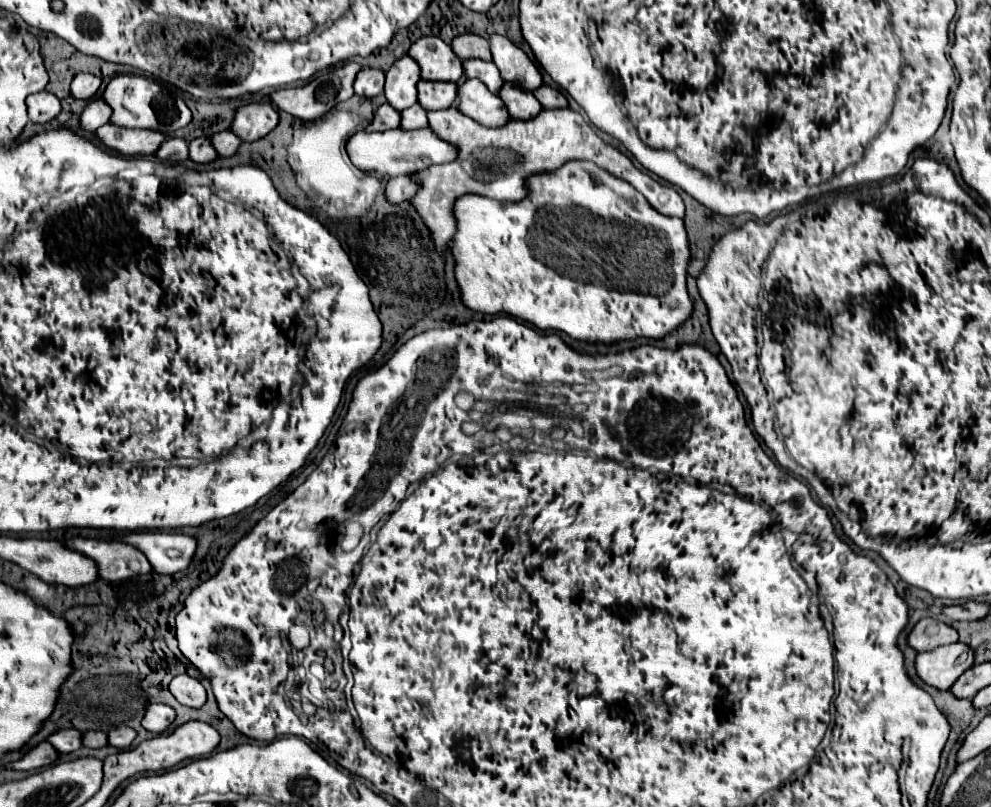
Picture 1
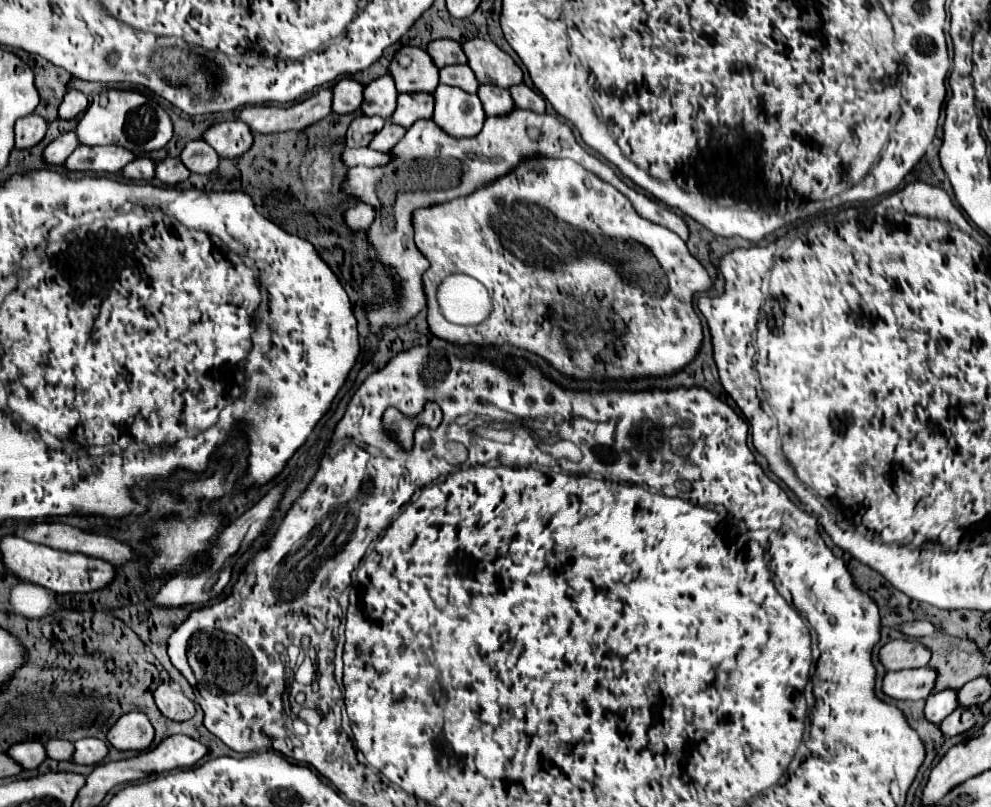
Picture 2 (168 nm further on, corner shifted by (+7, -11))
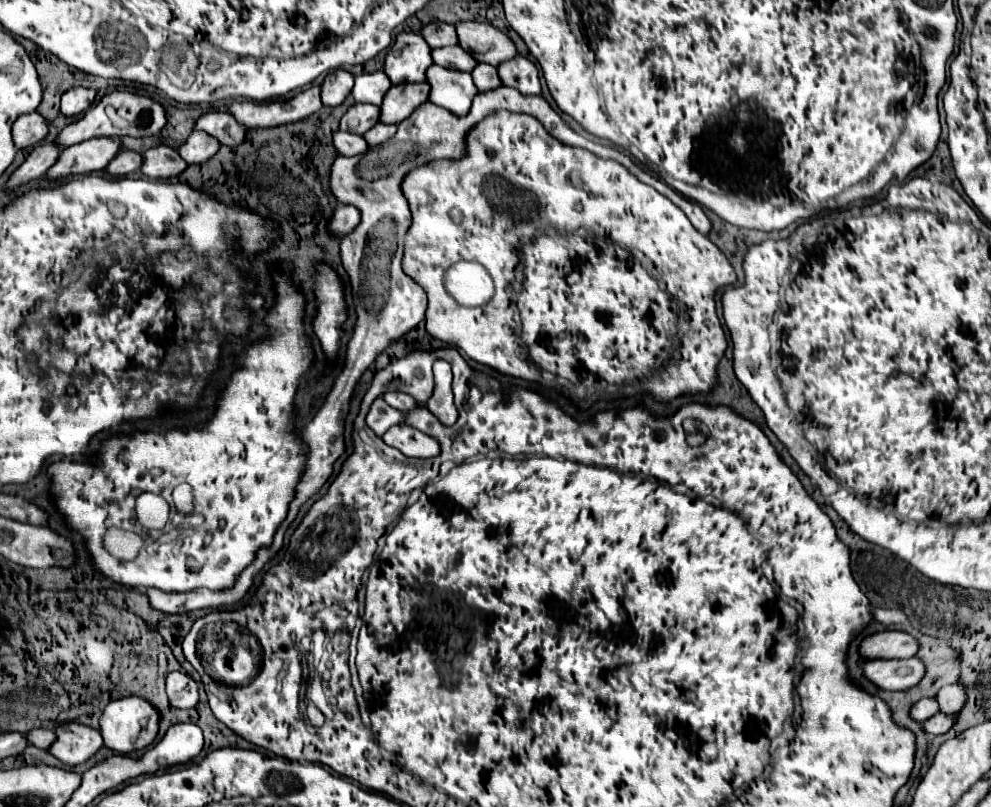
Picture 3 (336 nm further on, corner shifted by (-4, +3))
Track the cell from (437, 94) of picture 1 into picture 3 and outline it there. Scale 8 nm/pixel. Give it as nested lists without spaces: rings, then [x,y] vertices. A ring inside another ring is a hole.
[[[402,82],[398,86],[392,86],[388,94],[384,96],[384,102],[380,106],[380,122],[386,124],[398,124],[404,118],[408,118],[422,102],[426,102],[430,96],[430,84],[428,82]]]

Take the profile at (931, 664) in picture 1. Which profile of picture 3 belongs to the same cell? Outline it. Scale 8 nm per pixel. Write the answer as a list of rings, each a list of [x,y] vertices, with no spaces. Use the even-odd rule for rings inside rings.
[[[920,658],[868,660],[862,668],[866,678],[884,690],[906,690],[916,686],[926,674],[926,666]]]

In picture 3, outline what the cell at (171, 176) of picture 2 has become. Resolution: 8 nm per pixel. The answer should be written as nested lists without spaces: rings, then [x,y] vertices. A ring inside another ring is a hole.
[[[156,146],[144,152],[144,164],[142,164],[142,174],[152,178],[152,180],[166,180],[166,178],[176,178],[182,174],[182,170],[186,170],[186,162],[182,162],[182,158],[178,158],[178,150],[170,148],[170,146]]]

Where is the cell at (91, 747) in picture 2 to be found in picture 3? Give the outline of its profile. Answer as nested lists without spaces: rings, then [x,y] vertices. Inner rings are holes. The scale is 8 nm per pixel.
[[[64,722],[56,728],[56,742],[50,746],[50,752],[64,764],[76,766],[94,756],[102,746],[102,734],[90,726],[78,722]]]

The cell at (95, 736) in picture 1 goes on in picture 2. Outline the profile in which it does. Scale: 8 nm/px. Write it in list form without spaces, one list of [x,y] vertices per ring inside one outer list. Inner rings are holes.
[[[47,740],[43,742],[43,748],[51,760],[69,760],[73,752],[73,744],[67,740]]]

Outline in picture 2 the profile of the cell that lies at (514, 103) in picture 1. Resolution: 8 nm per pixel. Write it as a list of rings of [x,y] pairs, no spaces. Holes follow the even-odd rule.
[[[481,84],[477,90],[477,96],[487,116],[499,116],[499,112],[509,112],[509,108],[513,106],[511,94],[505,88],[499,88],[493,84]]]

